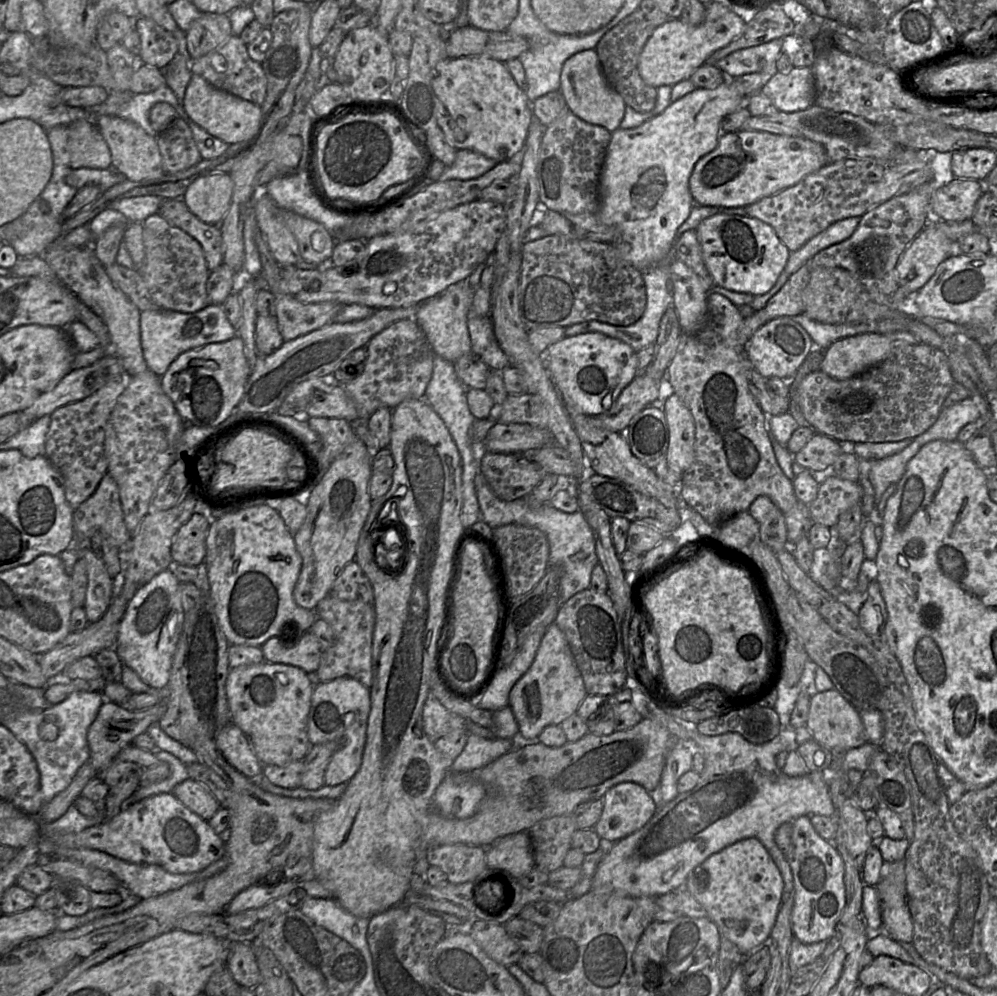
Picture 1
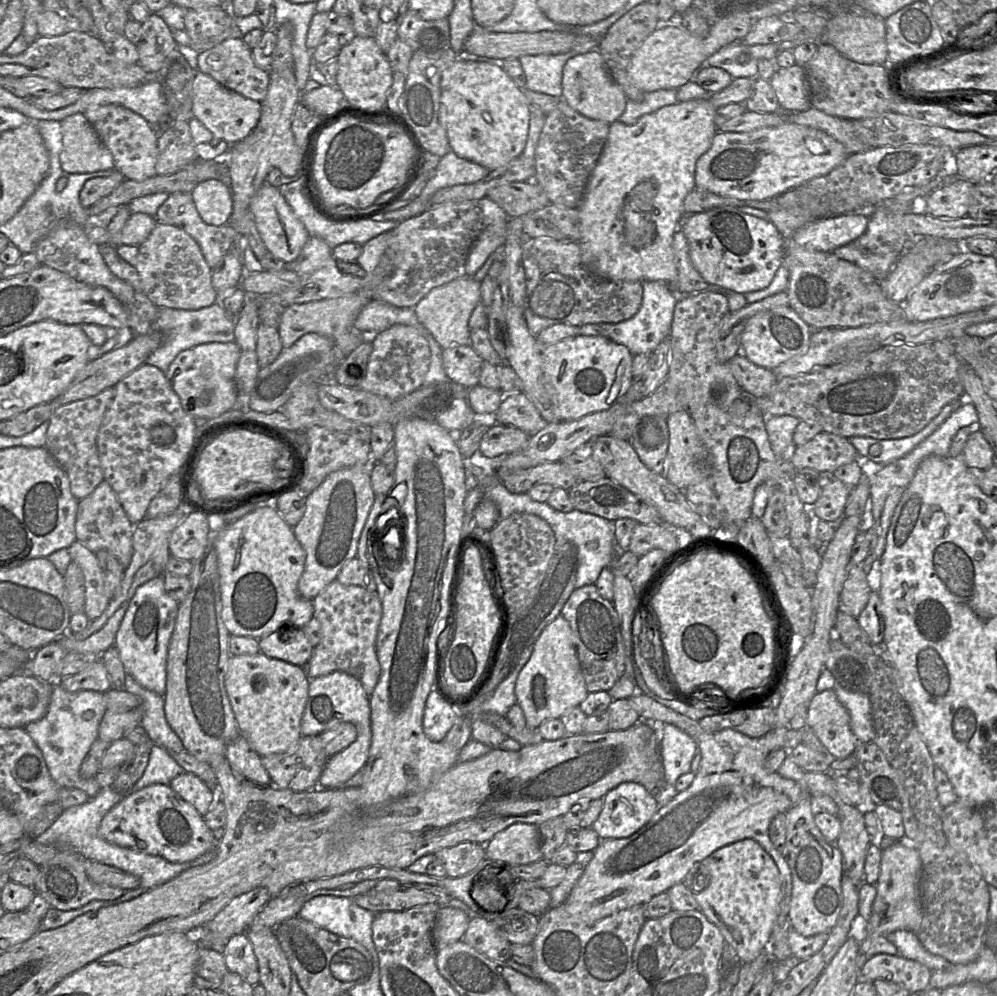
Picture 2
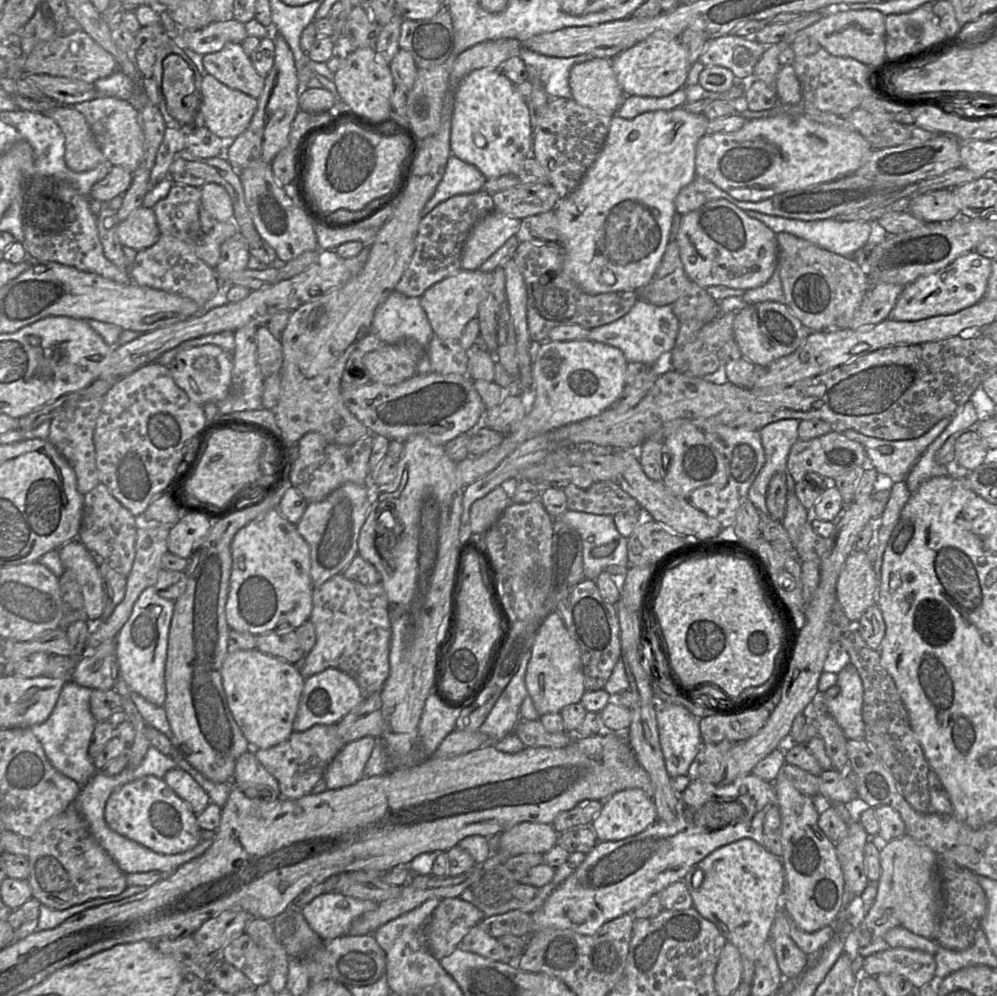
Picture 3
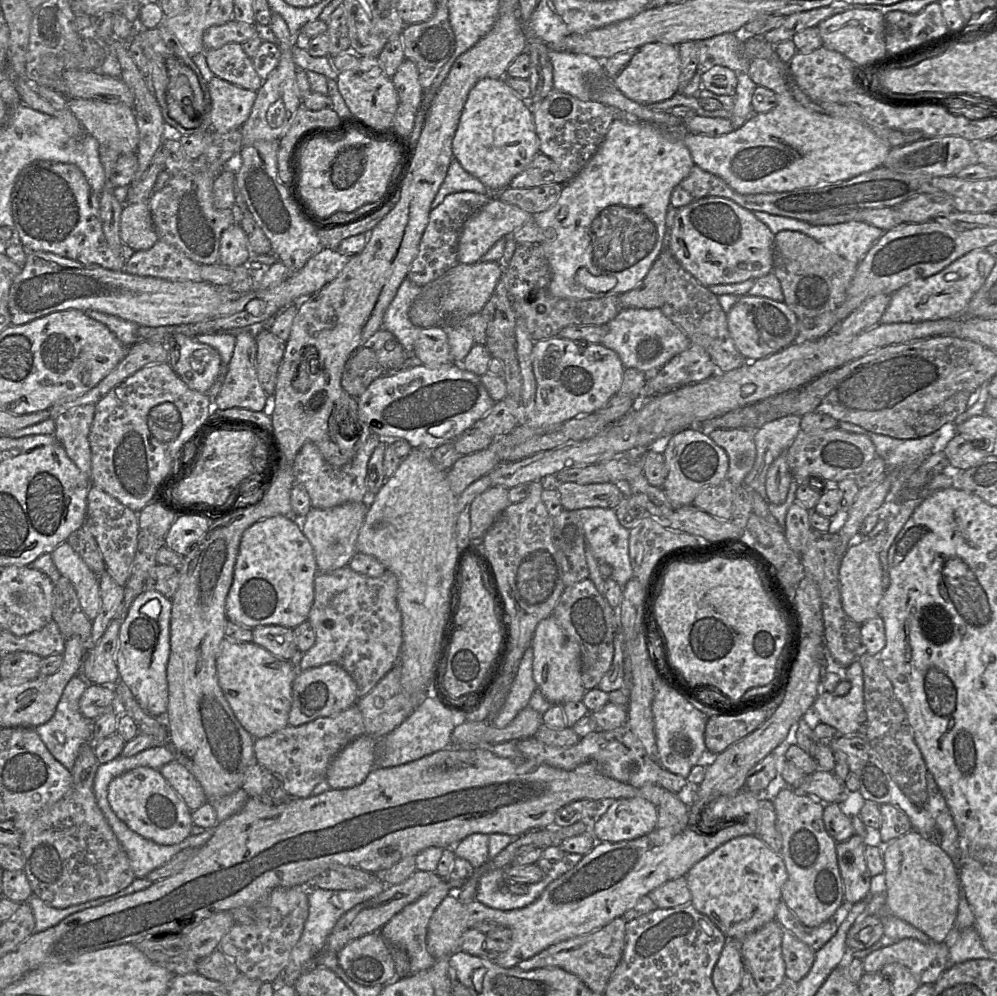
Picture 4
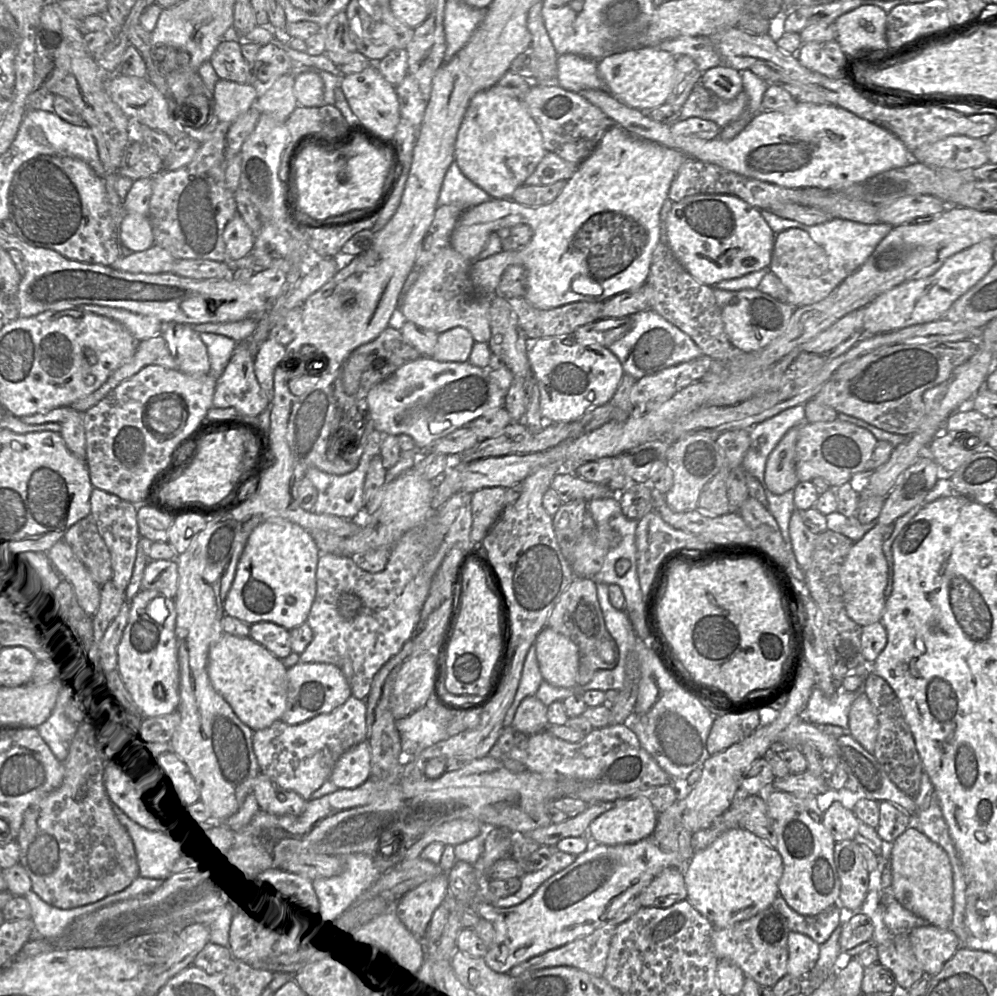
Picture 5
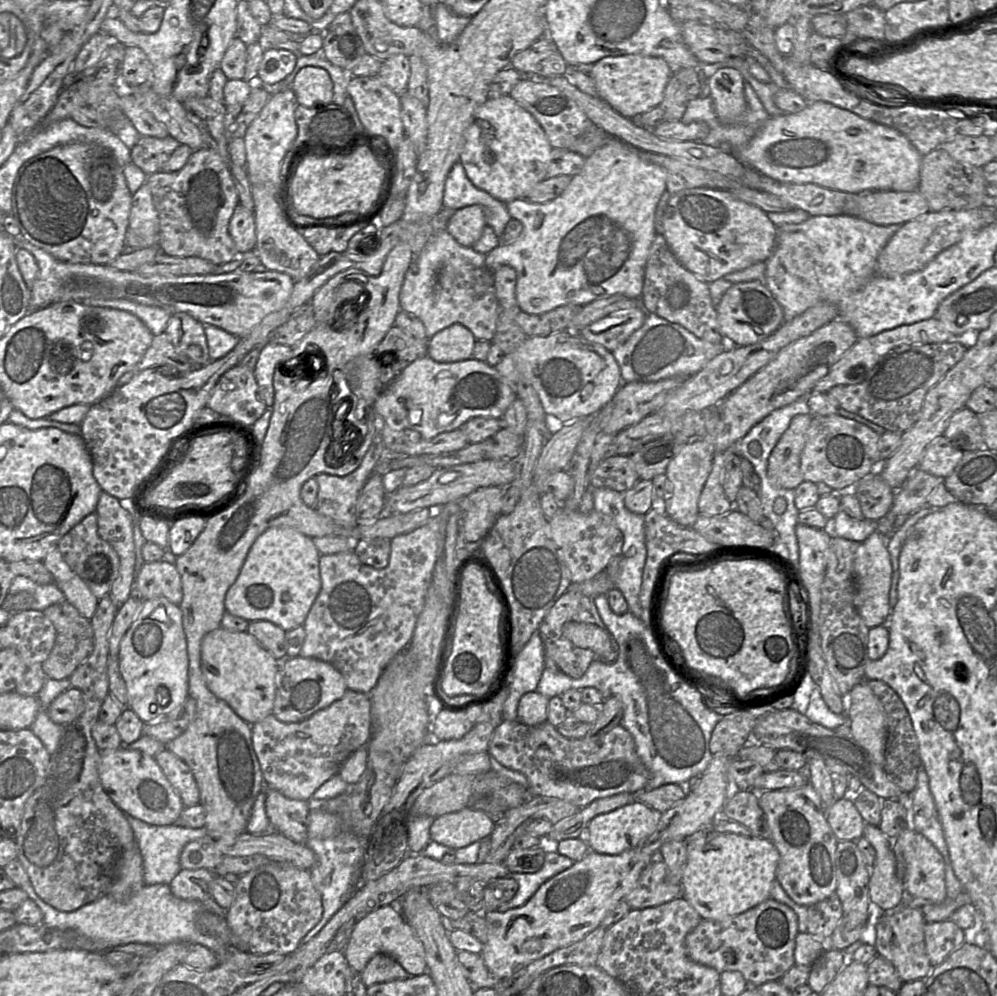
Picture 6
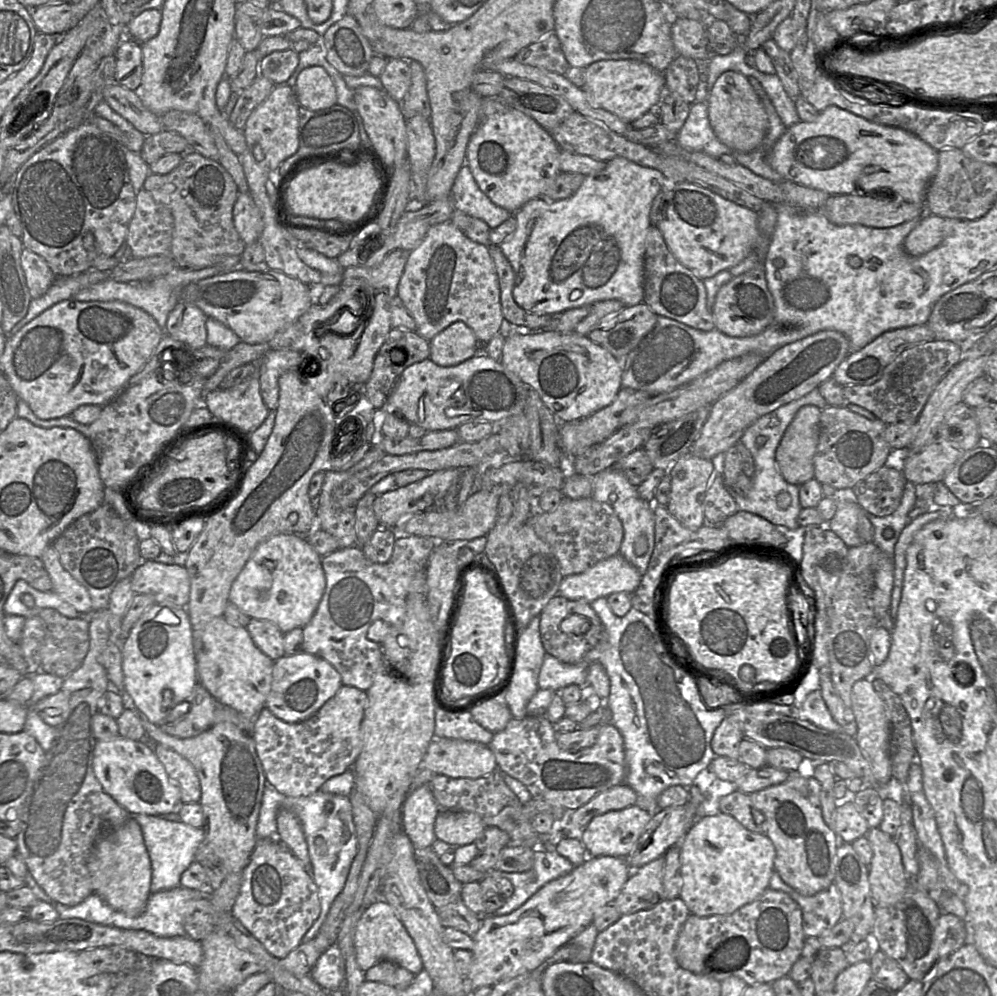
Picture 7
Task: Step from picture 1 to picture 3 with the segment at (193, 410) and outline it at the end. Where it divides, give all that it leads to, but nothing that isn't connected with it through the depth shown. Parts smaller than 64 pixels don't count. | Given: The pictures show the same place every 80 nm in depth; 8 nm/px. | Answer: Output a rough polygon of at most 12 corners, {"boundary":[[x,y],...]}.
{"boundary":[[205,344],[181,350],[168,366],[198,404],[228,394],[233,353]]}

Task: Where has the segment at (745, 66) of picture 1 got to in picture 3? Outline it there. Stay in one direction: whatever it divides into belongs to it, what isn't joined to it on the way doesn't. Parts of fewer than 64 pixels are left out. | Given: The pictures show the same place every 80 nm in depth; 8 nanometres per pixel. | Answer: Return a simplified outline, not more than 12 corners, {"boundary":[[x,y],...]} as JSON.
{"boundary":[[729,34],[708,40],[698,61],[753,78],[768,47]]}

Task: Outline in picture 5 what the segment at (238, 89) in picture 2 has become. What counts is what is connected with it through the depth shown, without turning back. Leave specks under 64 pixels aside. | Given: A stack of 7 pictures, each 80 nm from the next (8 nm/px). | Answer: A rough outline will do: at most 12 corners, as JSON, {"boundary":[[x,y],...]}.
{"boundary":[[224,39],[210,58],[220,79],[256,84],[242,42]]}

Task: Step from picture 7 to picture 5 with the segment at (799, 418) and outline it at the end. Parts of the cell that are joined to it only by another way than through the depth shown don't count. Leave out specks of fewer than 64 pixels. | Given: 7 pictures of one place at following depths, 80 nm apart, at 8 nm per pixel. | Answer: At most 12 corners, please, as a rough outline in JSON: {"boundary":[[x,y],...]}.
{"boundary":[[790,428],[768,456],[764,480],[781,495],[799,483]]}

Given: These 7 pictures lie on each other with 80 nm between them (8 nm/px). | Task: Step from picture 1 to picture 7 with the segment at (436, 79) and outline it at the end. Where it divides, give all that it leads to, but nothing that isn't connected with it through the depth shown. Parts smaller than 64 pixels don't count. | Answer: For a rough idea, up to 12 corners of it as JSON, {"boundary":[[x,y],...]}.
{"boundary":[[508,107],[480,121],[466,164],[513,215],[561,173],[560,151]]}

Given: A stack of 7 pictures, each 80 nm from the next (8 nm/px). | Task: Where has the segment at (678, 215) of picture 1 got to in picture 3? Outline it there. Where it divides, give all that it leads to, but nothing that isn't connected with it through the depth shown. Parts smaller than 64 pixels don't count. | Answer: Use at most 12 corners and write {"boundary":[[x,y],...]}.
{"boundary":[[704,114],[612,116],[559,199],[565,273],[647,285],[696,177]]}

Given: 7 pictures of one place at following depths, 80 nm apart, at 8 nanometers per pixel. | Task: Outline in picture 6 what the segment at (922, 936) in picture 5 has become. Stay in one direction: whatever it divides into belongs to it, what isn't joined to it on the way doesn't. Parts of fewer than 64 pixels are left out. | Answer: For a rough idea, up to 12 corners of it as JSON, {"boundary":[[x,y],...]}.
{"boundary":[[952,920],[926,923],[925,948],[932,966],[964,943]]}

